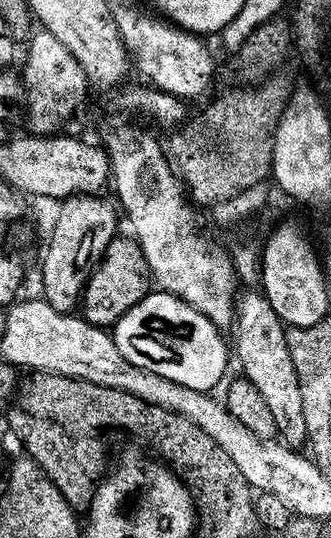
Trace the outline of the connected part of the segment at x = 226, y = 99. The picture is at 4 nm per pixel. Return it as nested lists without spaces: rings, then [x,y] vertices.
[[[284,70],[274,71],[259,83],[249,85],[249,88],[225,91],[215,101],[207,103],[197,115],[192,115],[180,128],[174,129],[168,140],[164,141],[166,155],[173,158],[176,173],[187,187],[188,197],[198,207],[216,208],[222,202],[230,202],[244,190],[260,187],[260,182],[270,177],[273,138],[295,88],[290,74]]]

